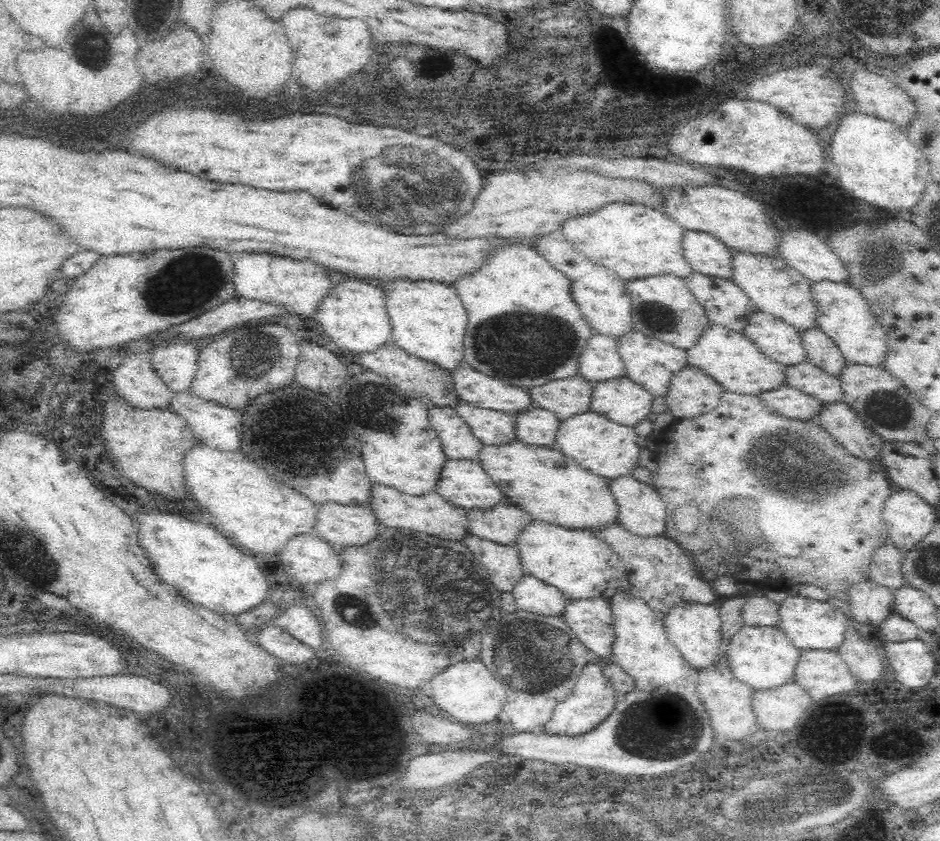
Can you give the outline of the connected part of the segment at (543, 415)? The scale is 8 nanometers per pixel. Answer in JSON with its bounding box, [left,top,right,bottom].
[514,407,559,448]

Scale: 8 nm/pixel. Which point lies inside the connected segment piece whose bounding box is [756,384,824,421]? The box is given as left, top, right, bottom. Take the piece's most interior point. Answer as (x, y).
(787, 401)

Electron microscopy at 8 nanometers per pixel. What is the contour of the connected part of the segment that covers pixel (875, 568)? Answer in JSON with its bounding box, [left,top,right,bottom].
[869,543,905,590]

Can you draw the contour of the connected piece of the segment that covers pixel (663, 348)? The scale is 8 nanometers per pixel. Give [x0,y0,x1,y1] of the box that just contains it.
[616,331,686,397]

